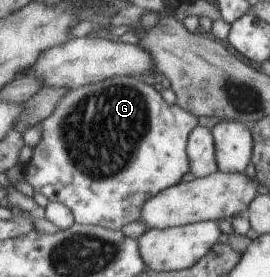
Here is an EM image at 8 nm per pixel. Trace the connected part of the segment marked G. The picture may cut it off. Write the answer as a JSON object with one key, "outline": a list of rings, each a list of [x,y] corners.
{"outline":[[[113,77],[113,79],[106,79],[103,82],[94,84],[87,84],[78,88],[72,88],[67,92],[65,97],[62,97],[53,111],[53,115],[49,119],[45,119],[38,123],[39,129],[42,131],[42,138],[40,142],[32,149],[32,156],[28,164],[24,177],[26,181],[33,187],[36,193],[41,193],[50,202],[63,203],[73,211],[75,221],[80,224],[90,226],[103,226],[113,230],[120,230],[128,223],[139,221],[143,207],[149,199],[157,197],[159,193],[163,193],[170,187],[179,185],[181,179],[189,173],[191,165],[189,163],[188,155],[188,141],[192,131],[199,125],[199,119],[192,112],[187,111],[186,108],[174,104],[167,103],[163,99],[162,91],[157,91],[155,85],[149,85],[139,77]]]}

